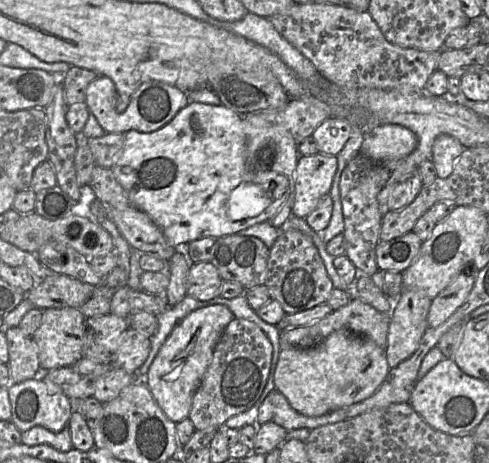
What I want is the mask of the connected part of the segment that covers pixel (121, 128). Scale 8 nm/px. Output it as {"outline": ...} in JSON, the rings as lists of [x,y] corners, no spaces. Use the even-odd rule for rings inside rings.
{"outline":[[[99,75],[86,89],[85,104],[106,133],[125,134],[131,130],[144,133],[156,131],[169,123],[190,102],[188,93],[160,81],[143,83],[131,95],[128,107],[121,113],[115,108],[115,98],[117,98],[115,84],[106,76]]]}

